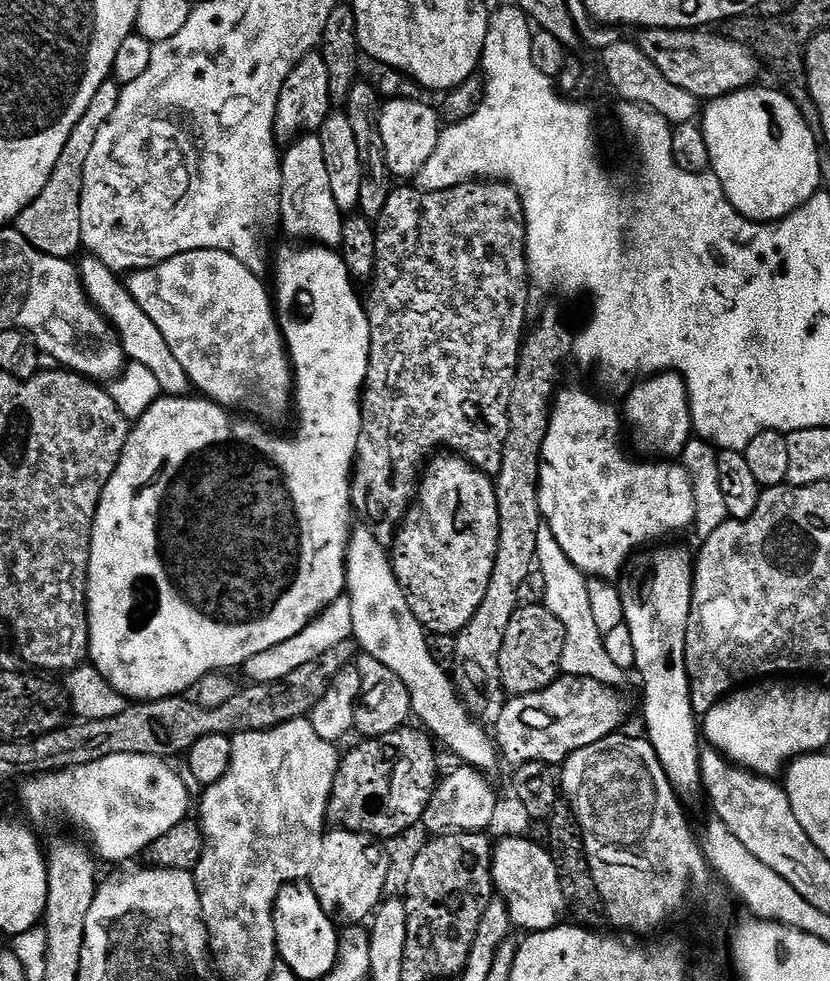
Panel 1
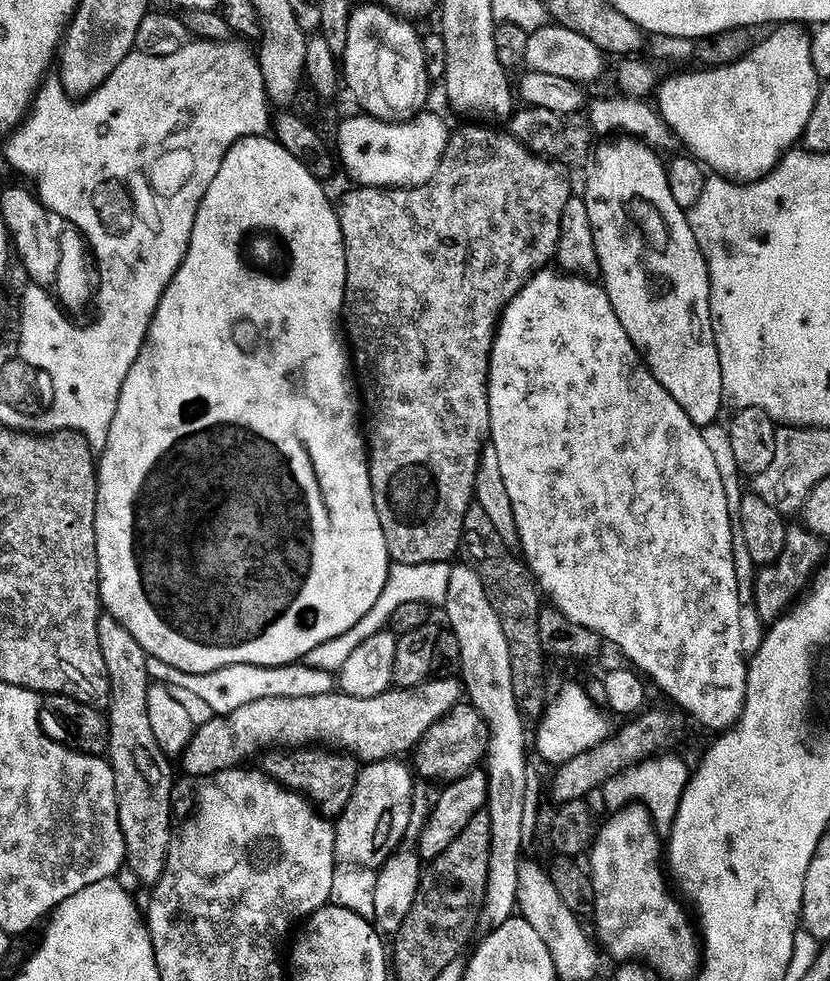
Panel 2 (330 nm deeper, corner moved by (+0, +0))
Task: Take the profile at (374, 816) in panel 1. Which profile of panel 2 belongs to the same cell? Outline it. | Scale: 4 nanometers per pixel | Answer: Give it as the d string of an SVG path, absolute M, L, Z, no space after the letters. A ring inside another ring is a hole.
M468 702L459 703L452 712L448 712L437 721L416 745L415 775L425 776L428 780L442 780L441 782L462 779L485 759L488 746L487 735L488 728L479 711Z

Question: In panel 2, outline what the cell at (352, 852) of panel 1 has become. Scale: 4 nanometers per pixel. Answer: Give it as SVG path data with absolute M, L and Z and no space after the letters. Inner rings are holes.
M391 758L367 763L357 771L354 792L334 824L336 854L345 865L379 870L401 847L400 839L412 824L414 776L400 762Z

